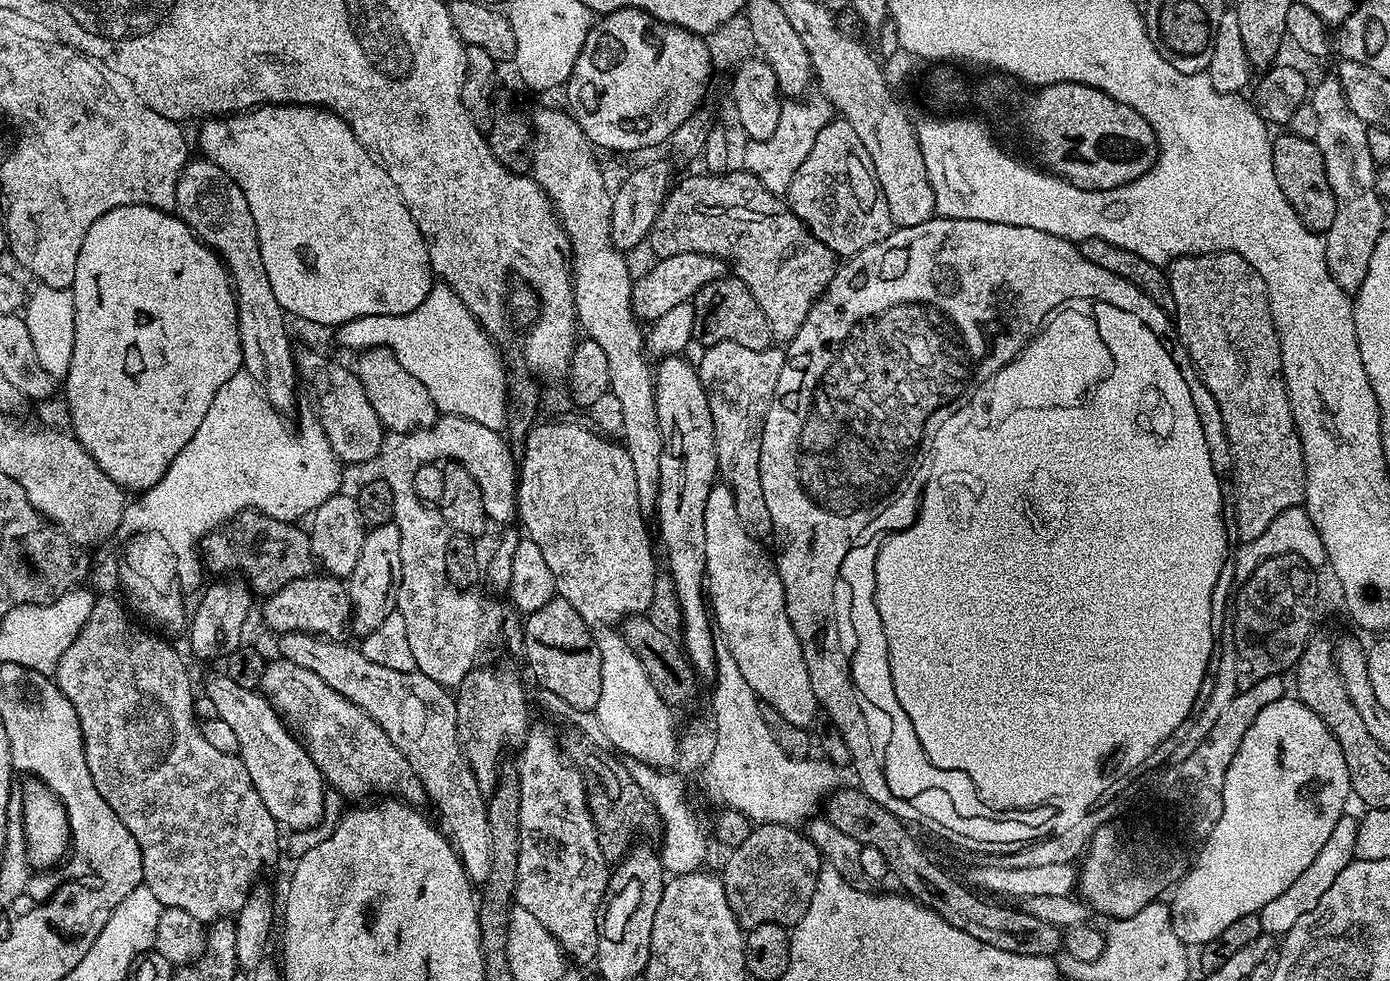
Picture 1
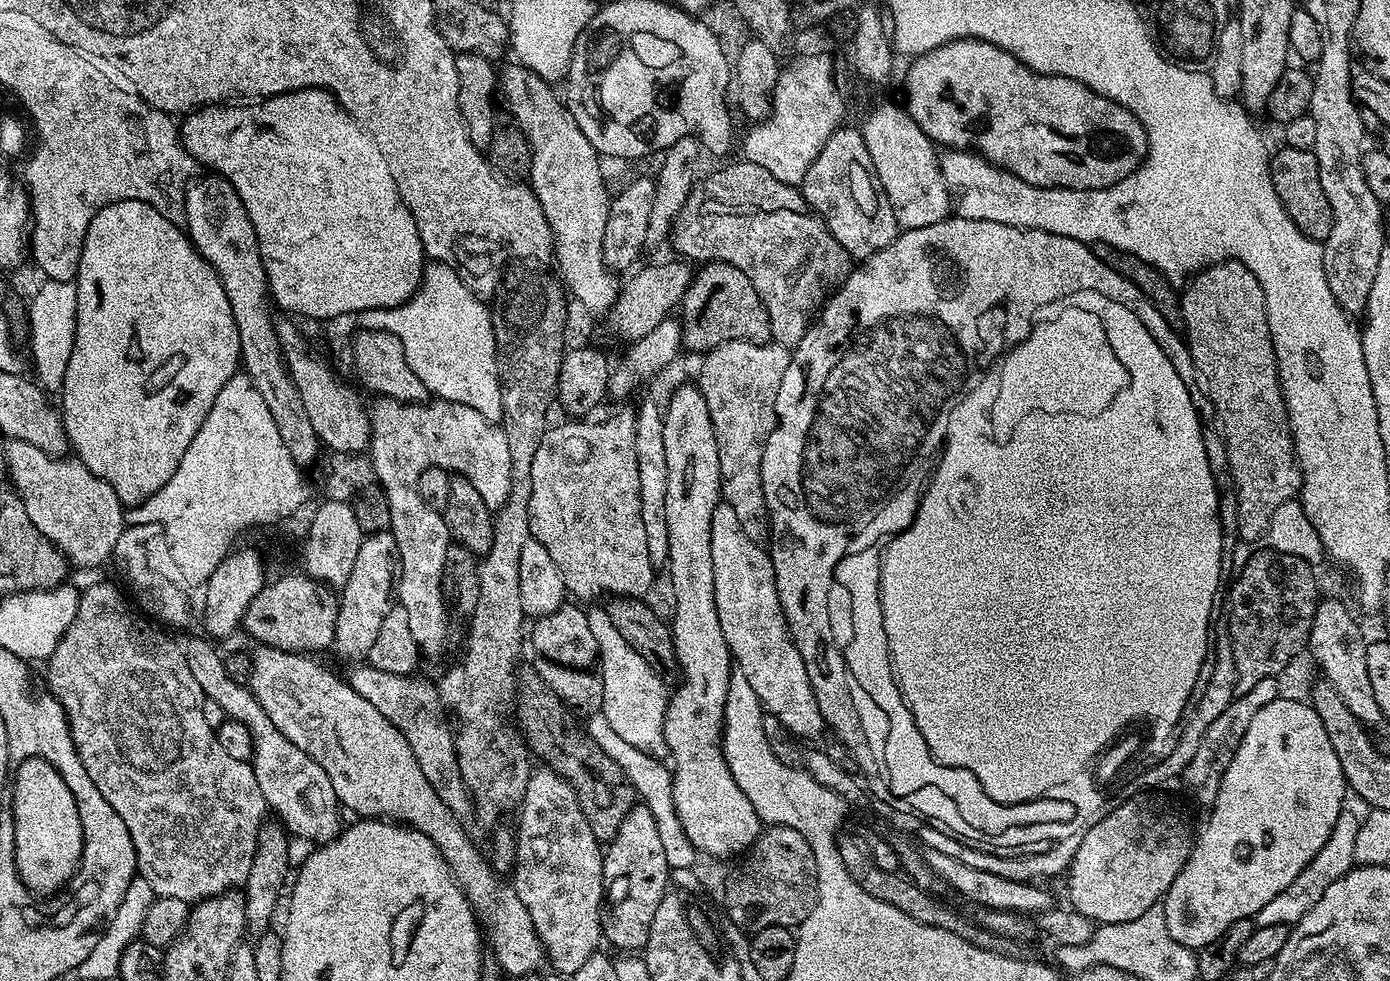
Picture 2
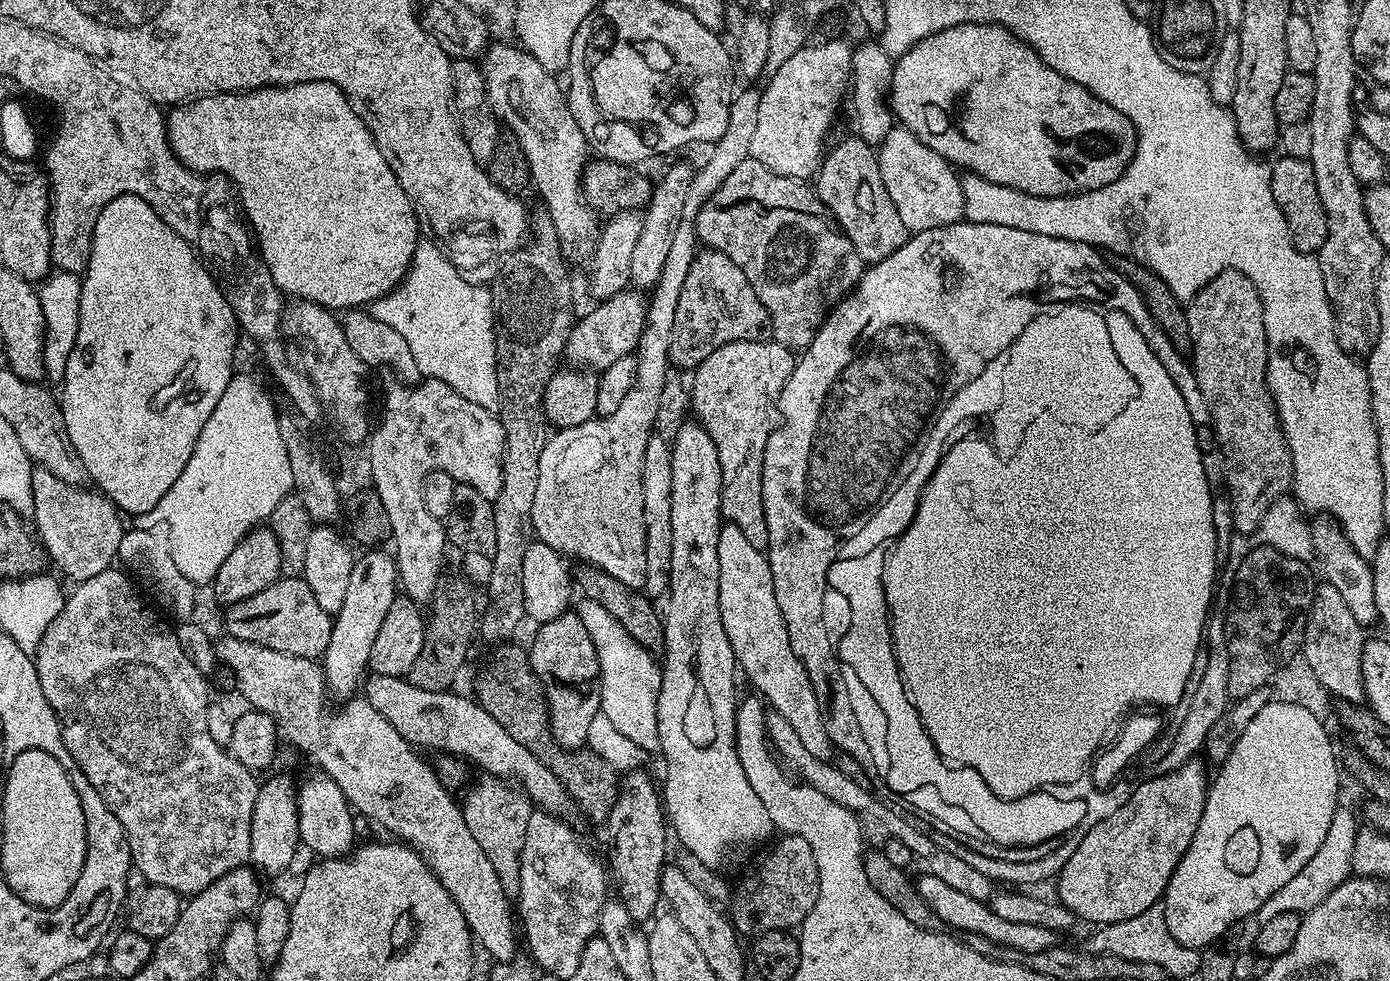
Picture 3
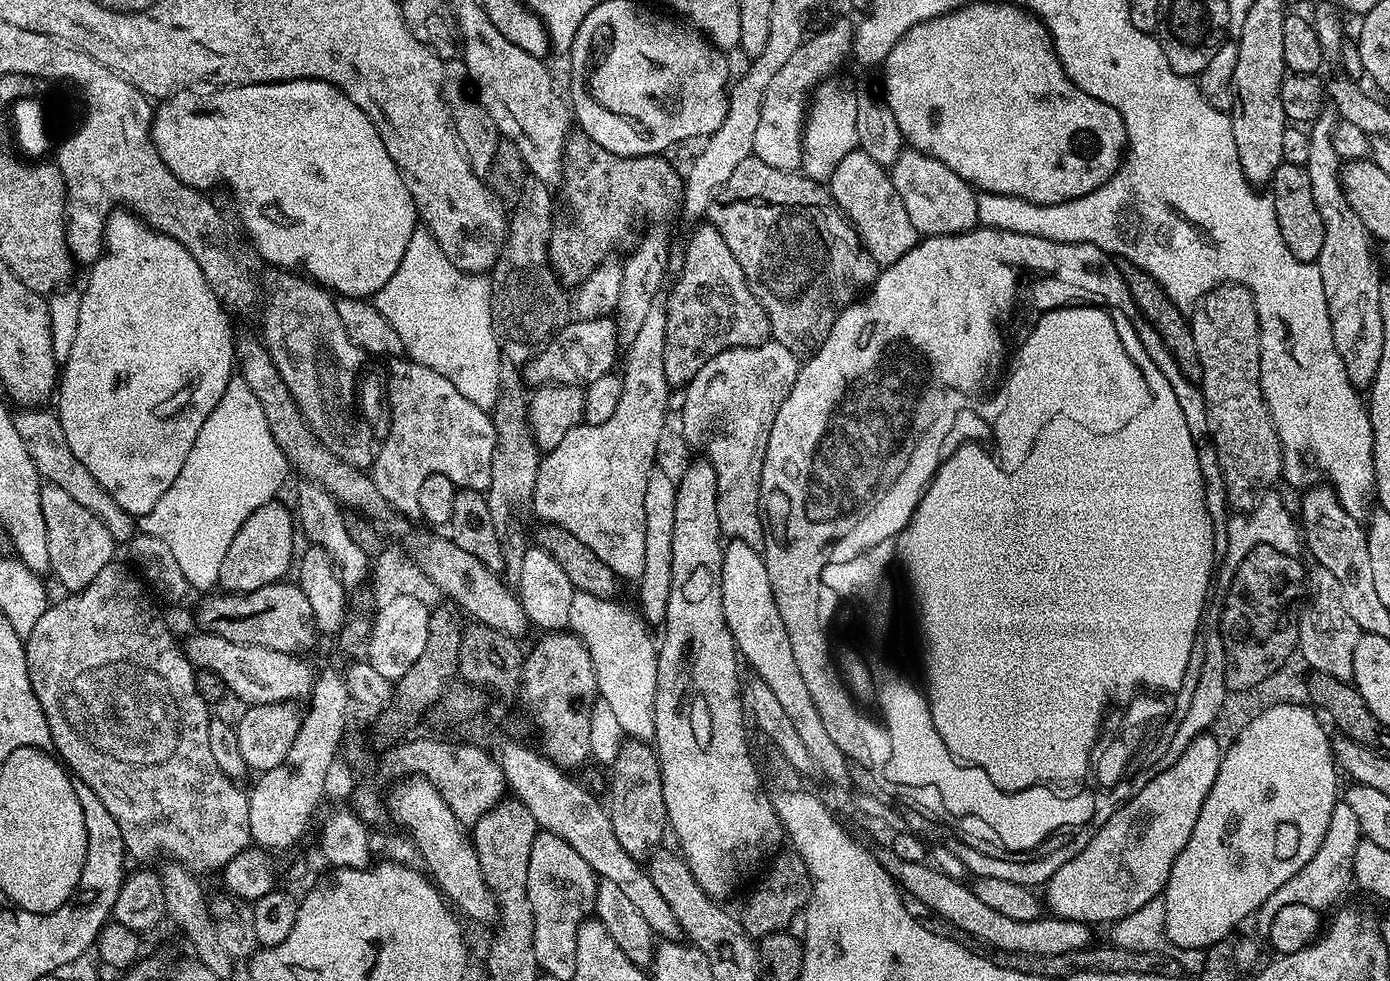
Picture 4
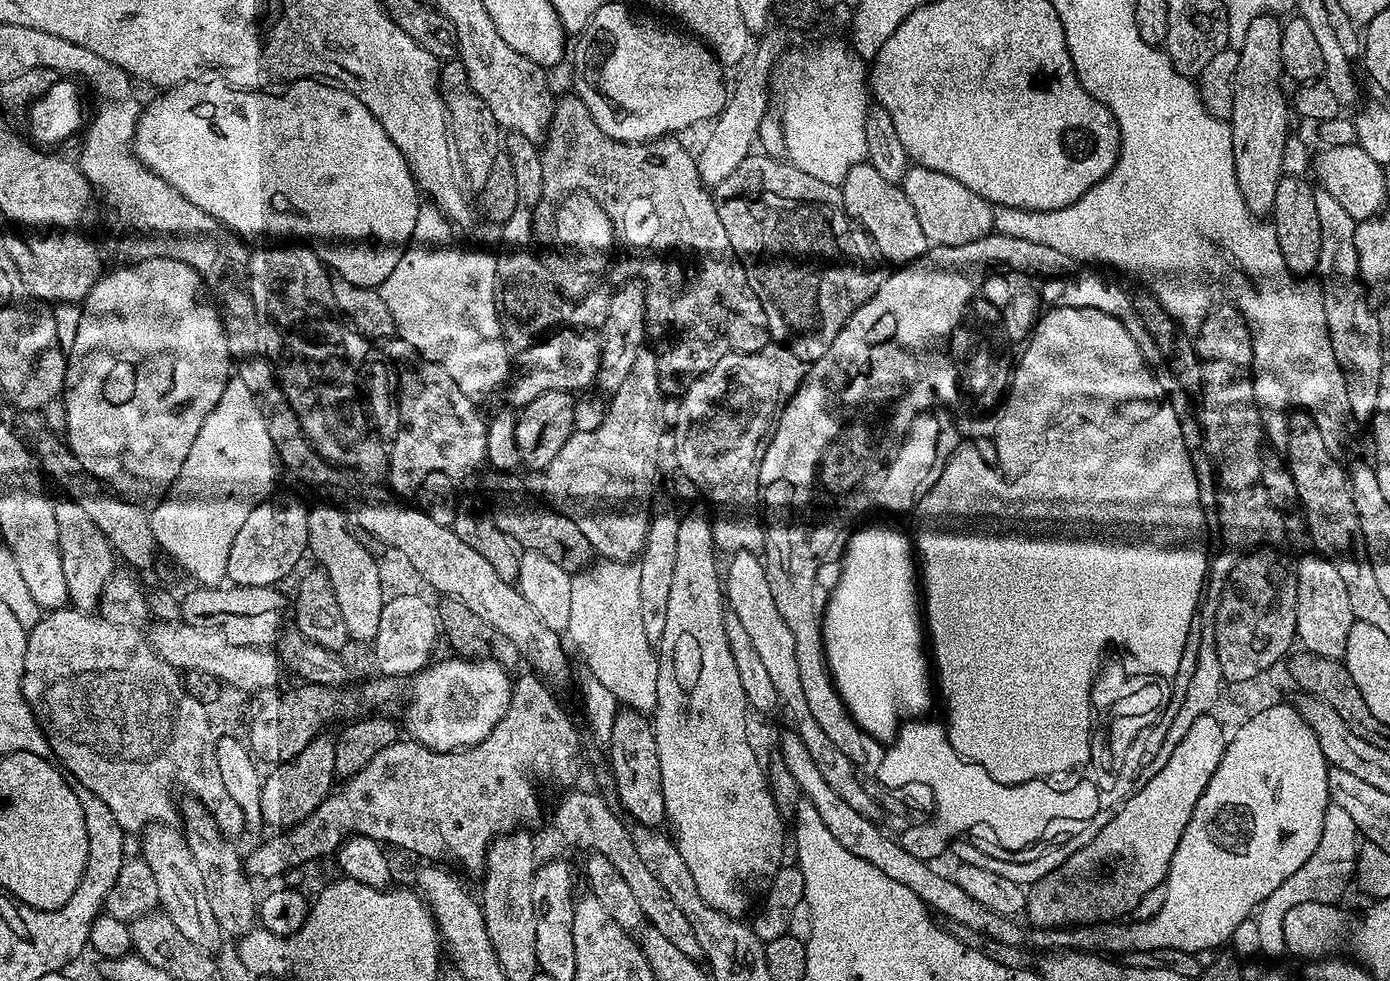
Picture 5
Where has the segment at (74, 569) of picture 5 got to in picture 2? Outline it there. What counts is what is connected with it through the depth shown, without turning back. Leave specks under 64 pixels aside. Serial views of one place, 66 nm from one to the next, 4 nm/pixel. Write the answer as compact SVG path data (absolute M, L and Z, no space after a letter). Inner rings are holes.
M8 440L2 451L5 454L7 473L12 474L12 480L16 483L15 491L22 506L26 506L26 514L30 514L30 522L34 522L34 526L38 526L38 530L42 530L42 534L54 542L58 551L68 559L69 565L78 569L99 568L108 564L118 536L126 527L126 508L121 504L116 491L105 480L94 475L81 460L51 456L30 442Z

